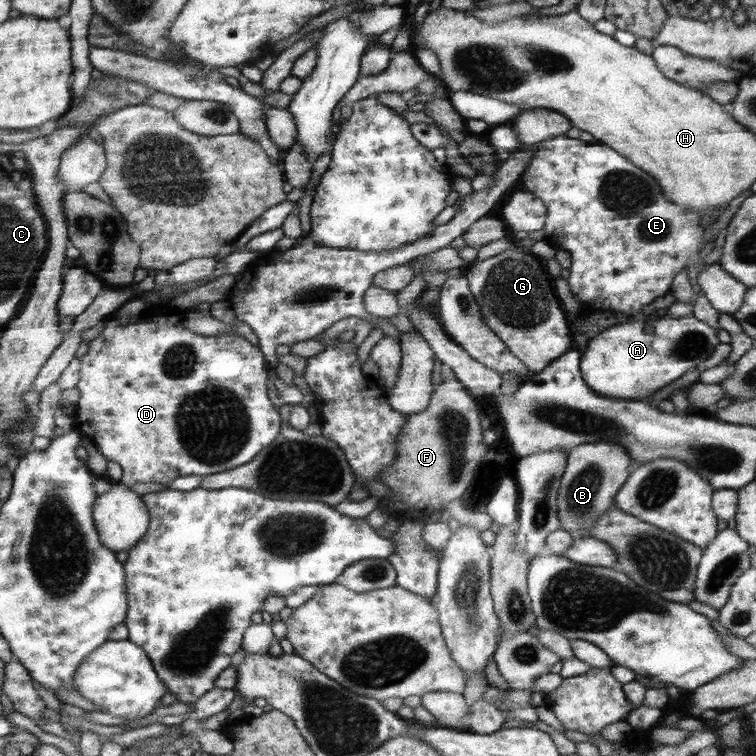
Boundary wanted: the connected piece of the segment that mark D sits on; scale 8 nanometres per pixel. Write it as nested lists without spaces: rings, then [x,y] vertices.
[[[167,305],[160,309],[148,309],[141,318],[134,323],[118,323],[116,315],[110,315],[104,323],[103,332],[98,338],[89,342],[90,347],[80,361],[80,380],[76,388],[80,390],[80,401],[77,403],[77,412],[74,419],[75,428],[96,444],[96,448],[106,461],[114,461],[120,464],[123,475],[120,484],[126,487],[136,482],[158,482],[167,484],[175,478],[196,475],[198,478],[206,478],[208,475],[232,470],[237,466],[245,465],[253,461],[266,446],[273,445],[280,432],[280,416],[278,410],[272,406],[268,398],[268,364],[264,360],[263,352],[260,352],[249,340],[244,340],[240,335],[229,332],[218,336],[202,336],[188,330],[183,325],[184,311],[175,306]]]

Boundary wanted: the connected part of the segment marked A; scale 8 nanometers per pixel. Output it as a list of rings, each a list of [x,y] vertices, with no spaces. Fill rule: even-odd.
[[[664,315],[660,319],[632,316],[588,341],[581,353],[580,367],[586,385],[594,393],[650,403],[658,390],[708,360],[721,345],[718,329],[692,315],[680,318]]]

